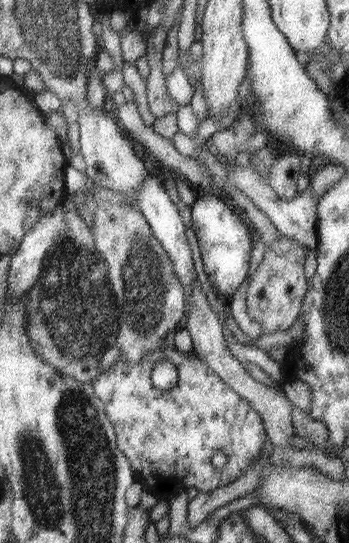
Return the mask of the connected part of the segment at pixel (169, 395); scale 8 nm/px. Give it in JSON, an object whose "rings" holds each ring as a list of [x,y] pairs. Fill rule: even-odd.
{"rings":[[[159,349],[141,363],[129,363],[118,359],[92,382],[99,399],[103,401],[107,417],[115,426],[118,446],[131,460],[139,482],[159,499],[168,501],[181,490],[195,488],[203,493],[234,483],[251,469],[257,454],[270,455],[265,448],[267,432],[259,412],[247,398],[242,398],[196,351],[180,353],[177,349]],[[163,360],[171,361],[179,371],[179,383],[169,389],[157,389],[152,380],[155,365]],[[215,452],[225,452],[229,463],[222,468],[212,461]]]}

